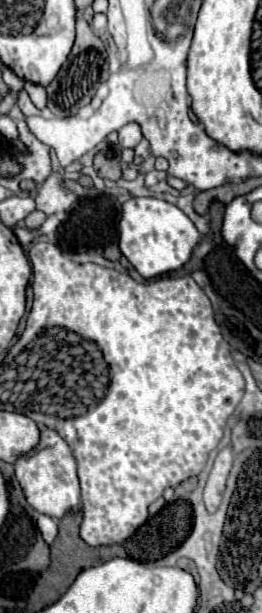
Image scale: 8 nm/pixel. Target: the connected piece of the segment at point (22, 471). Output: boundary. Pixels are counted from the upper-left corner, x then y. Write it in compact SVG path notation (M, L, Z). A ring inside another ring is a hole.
M50 428L40 430L40 444L28 456L16 460L16 478L24 490L28 504L50 518L62 518L66 512L80 504L80 482L76 474L76 460L70 446Z

